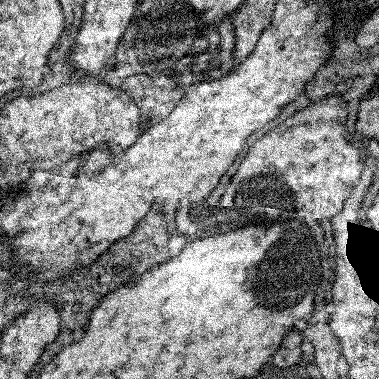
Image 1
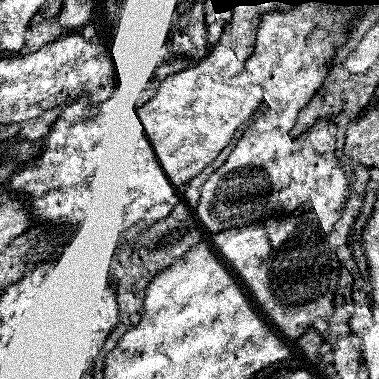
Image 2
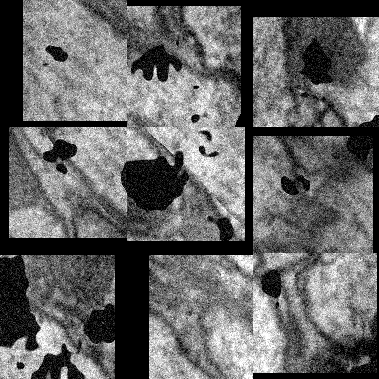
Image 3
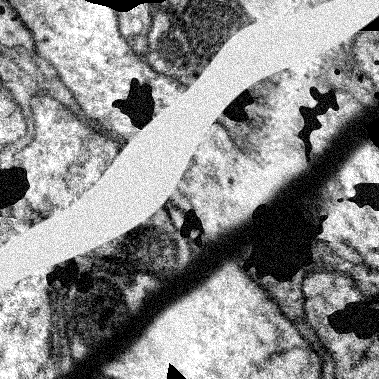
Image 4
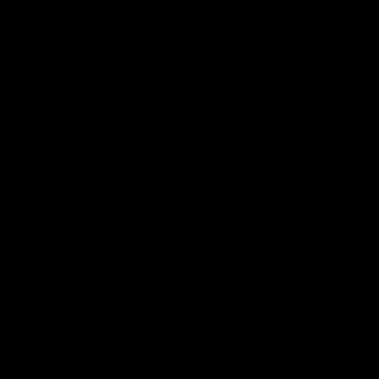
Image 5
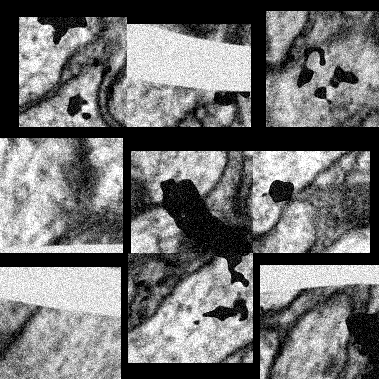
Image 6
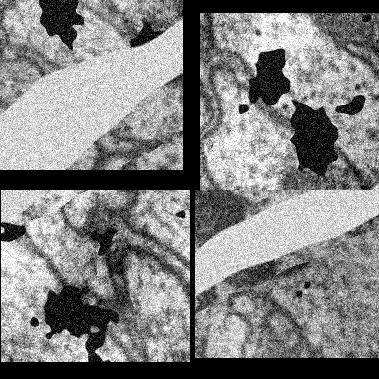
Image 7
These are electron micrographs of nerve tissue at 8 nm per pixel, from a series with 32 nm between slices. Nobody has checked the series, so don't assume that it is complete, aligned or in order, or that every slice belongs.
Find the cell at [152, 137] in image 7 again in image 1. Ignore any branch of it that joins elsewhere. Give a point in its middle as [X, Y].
[34, 133]

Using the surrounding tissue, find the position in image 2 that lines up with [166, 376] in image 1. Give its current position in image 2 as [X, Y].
[212, 356]

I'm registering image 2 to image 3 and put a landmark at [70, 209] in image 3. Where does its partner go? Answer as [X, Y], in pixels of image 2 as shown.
[342, 114]

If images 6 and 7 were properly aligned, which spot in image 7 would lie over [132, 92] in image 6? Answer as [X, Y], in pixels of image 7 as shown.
[342, 292]

